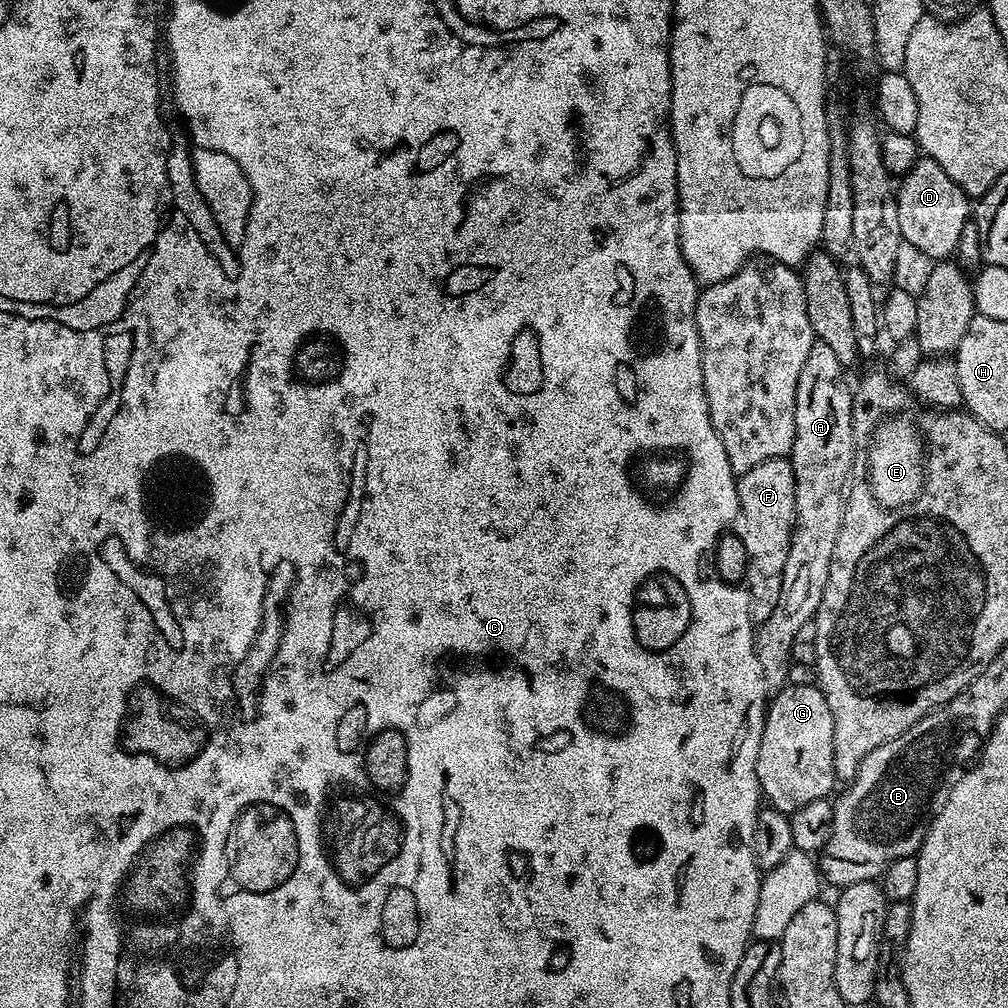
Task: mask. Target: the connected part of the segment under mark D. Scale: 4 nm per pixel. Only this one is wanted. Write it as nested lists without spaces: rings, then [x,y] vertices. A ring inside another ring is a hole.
[[[921,158],[899,181],[894,195],[897,202],[898,223],[901,226],[903,243],[917,247],[918,250],[922,250],[923,254],[928,254],[935,262],[944,262],[955,257],[958,238],[962,238],[962,230],[970,219],[970,198],[958,187],[954,178],[950,178],[946,174],[946,170],[942,170],[942,166],[938,166],[938,162]]]

